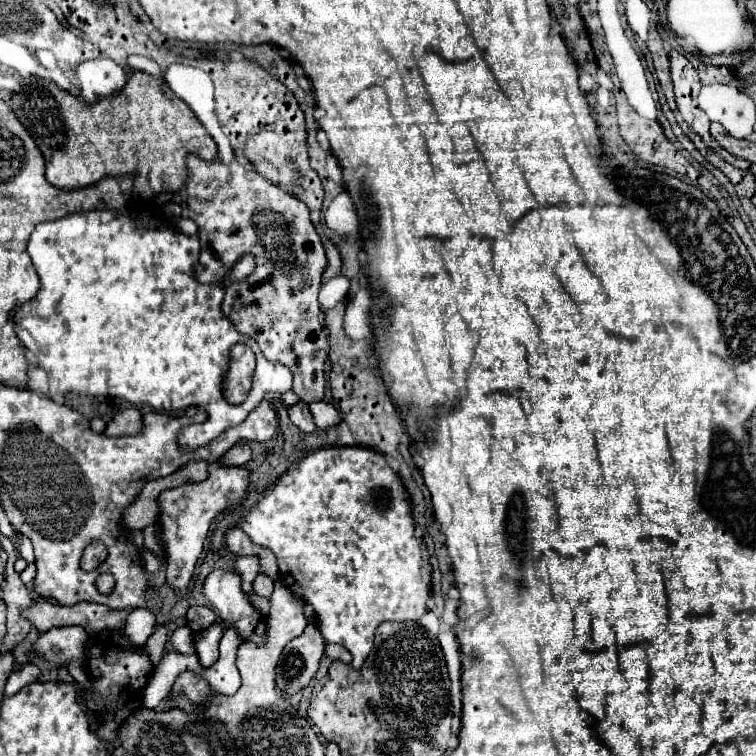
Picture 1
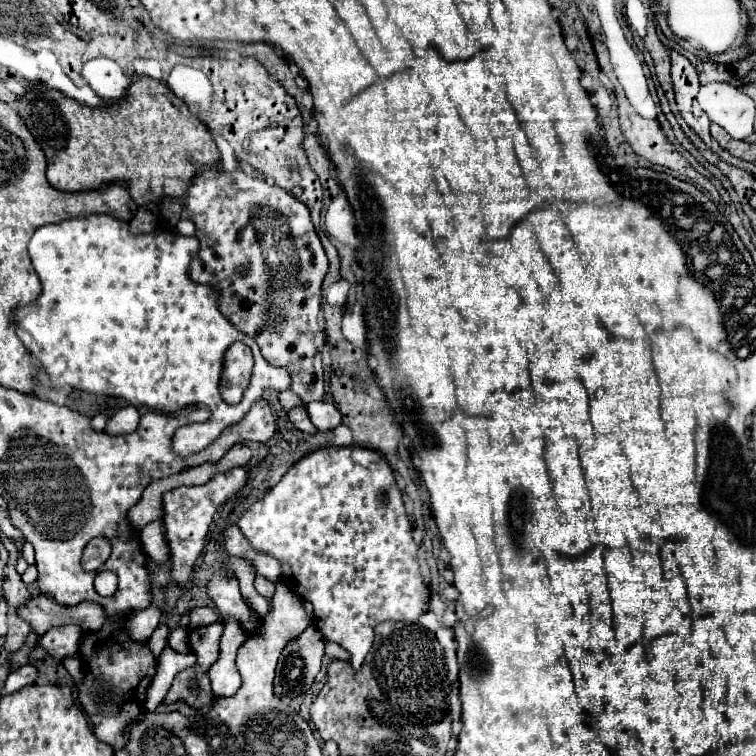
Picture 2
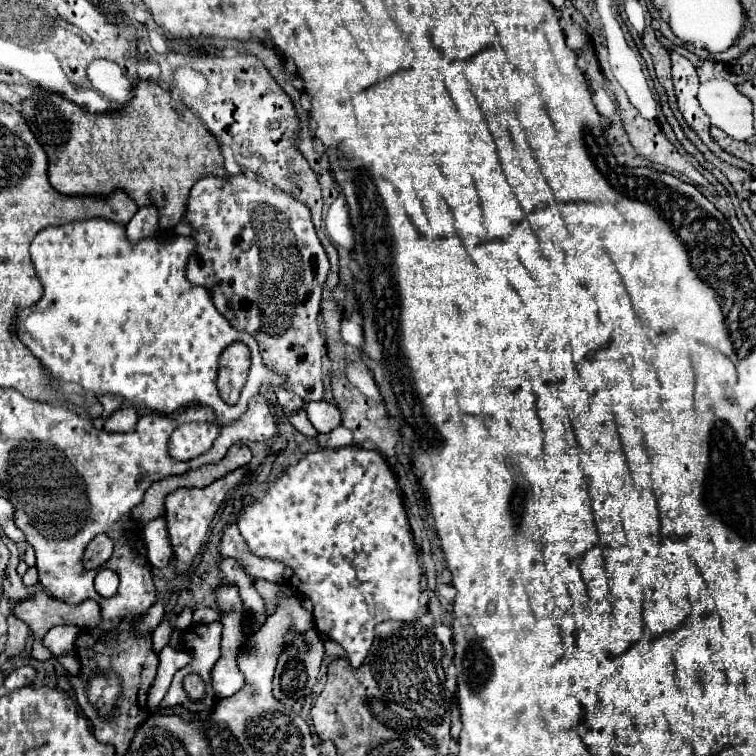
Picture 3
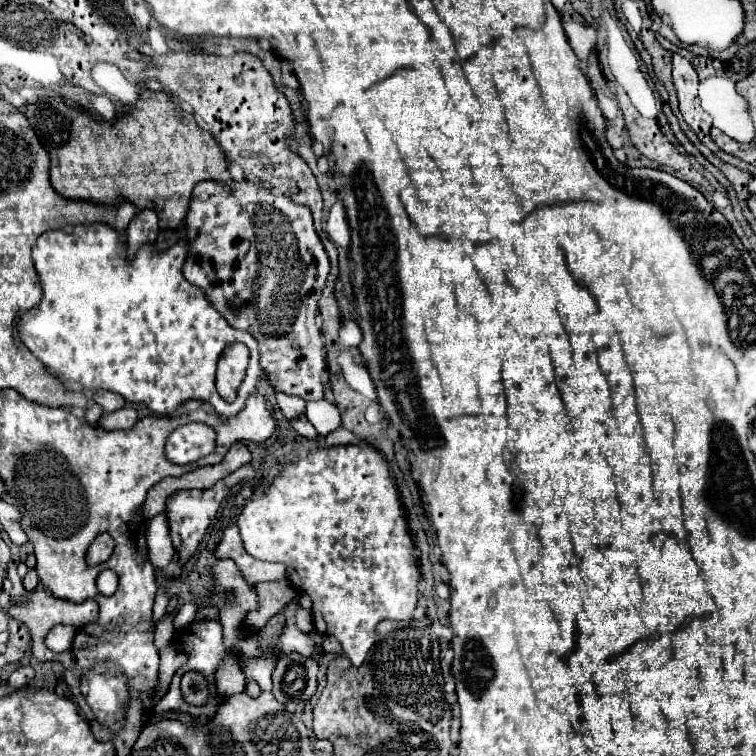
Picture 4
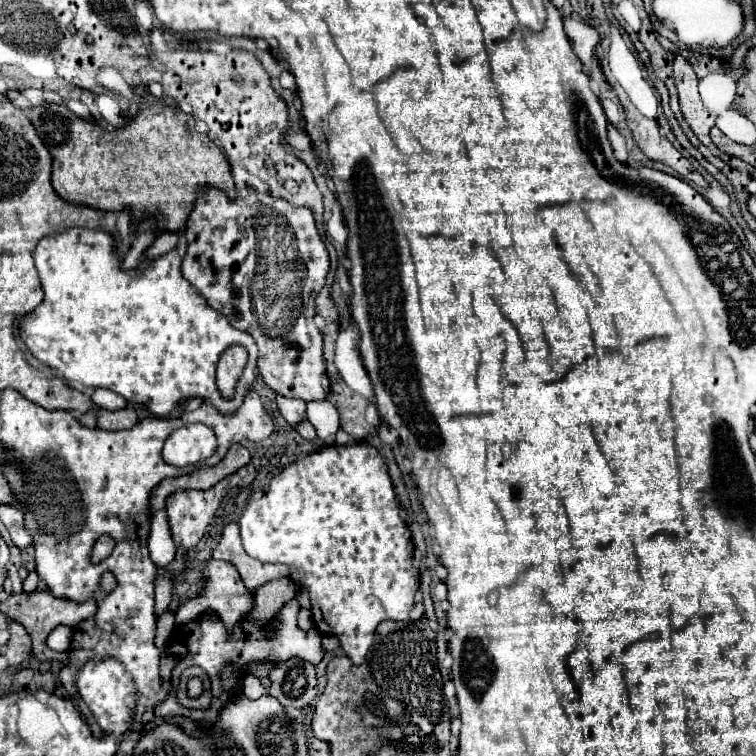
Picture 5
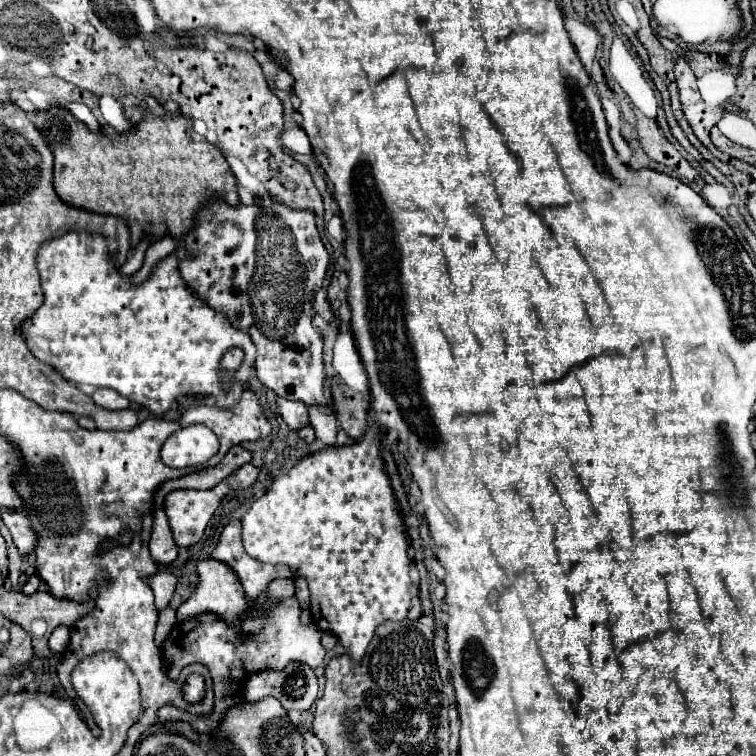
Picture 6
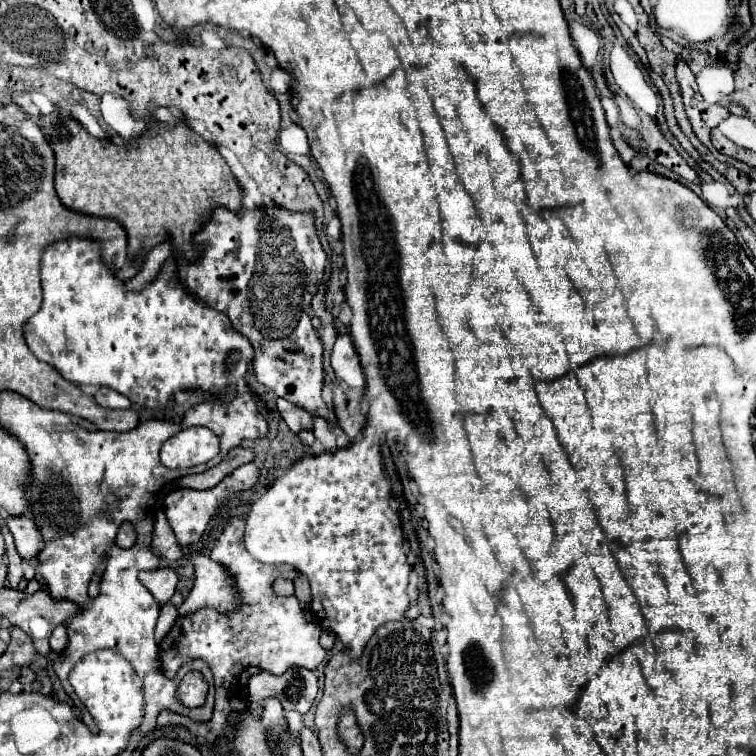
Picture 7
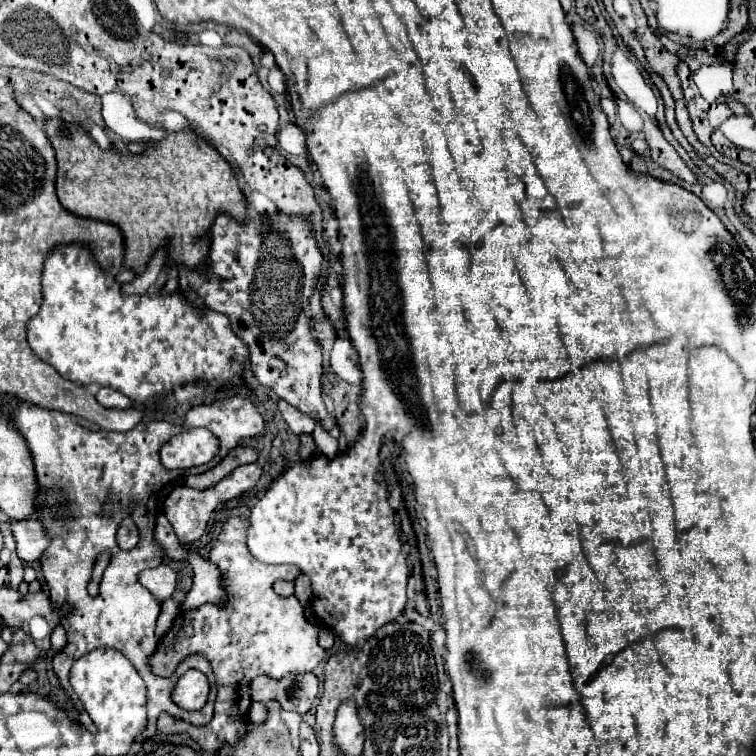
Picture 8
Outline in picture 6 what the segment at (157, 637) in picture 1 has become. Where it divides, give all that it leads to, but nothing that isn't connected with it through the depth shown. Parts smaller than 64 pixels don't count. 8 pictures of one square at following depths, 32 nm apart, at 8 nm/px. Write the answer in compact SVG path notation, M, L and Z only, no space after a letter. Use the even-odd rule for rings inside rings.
M164 608L164 612L160 612L158 628L156 628L156 644L158 644L158 646L162 646L164 640L170 636L174 624L176 624L176 610Z

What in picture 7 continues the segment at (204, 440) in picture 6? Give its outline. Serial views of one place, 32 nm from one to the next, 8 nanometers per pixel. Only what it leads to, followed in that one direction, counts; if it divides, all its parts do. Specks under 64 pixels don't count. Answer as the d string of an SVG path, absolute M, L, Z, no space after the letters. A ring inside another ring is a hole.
M194 426L174 434L160 452L162 464L172 468L188 468L208 462L218 454L218 438L204 426Z

